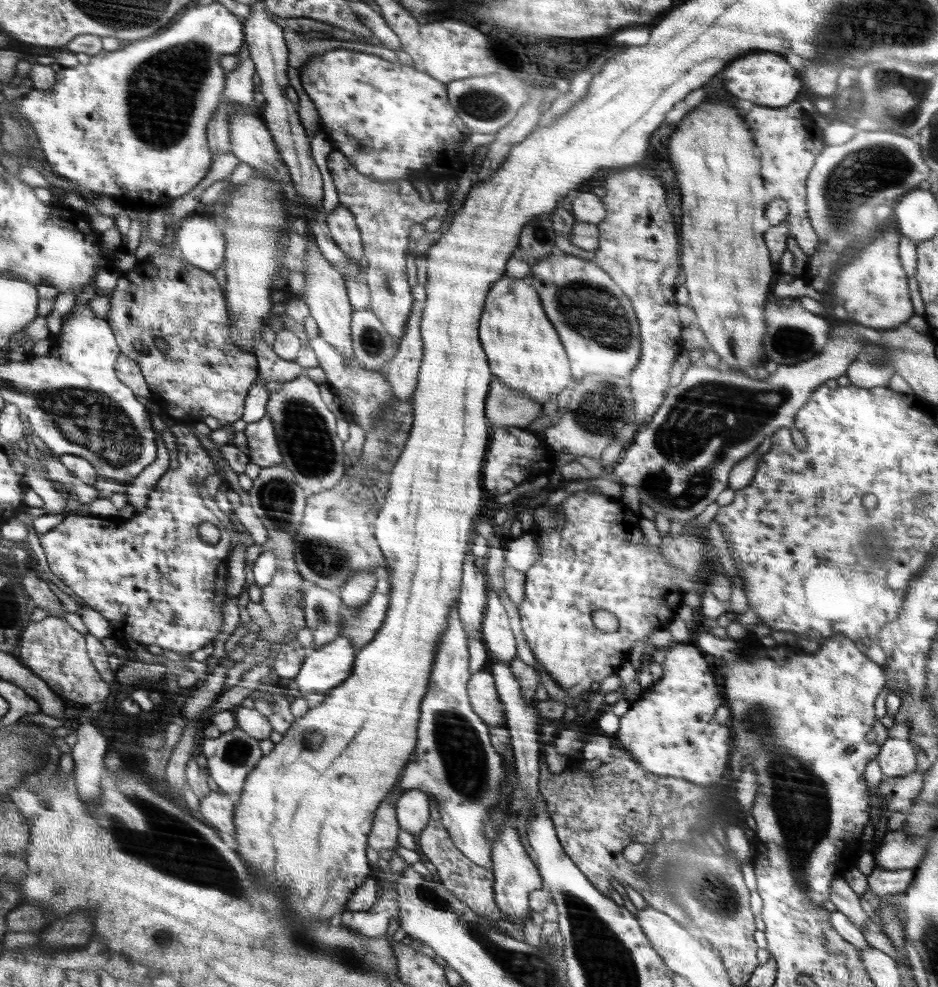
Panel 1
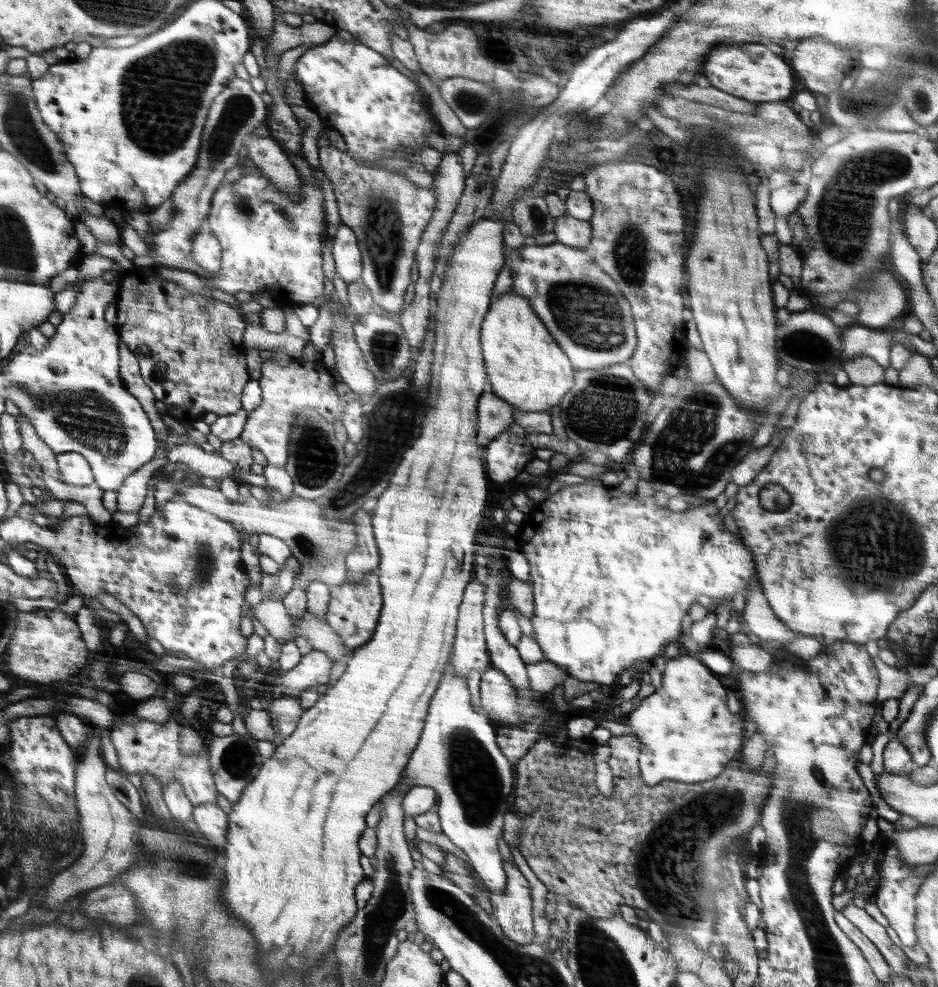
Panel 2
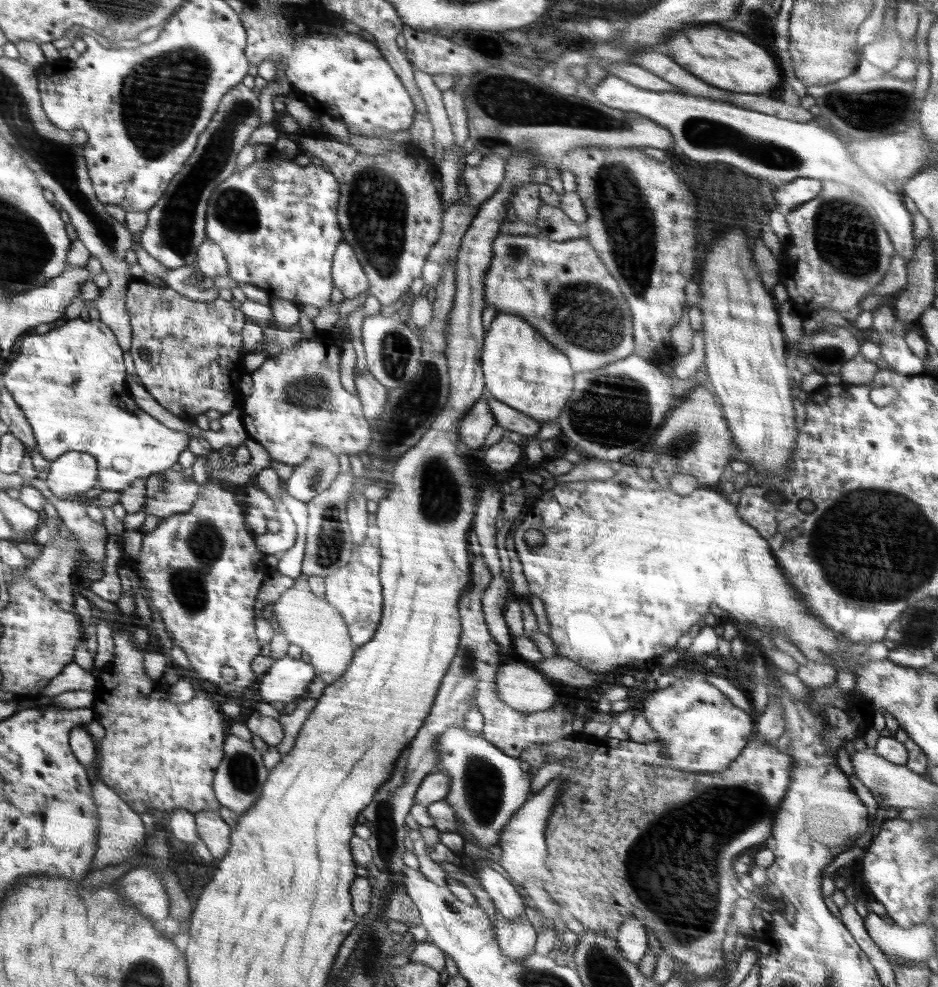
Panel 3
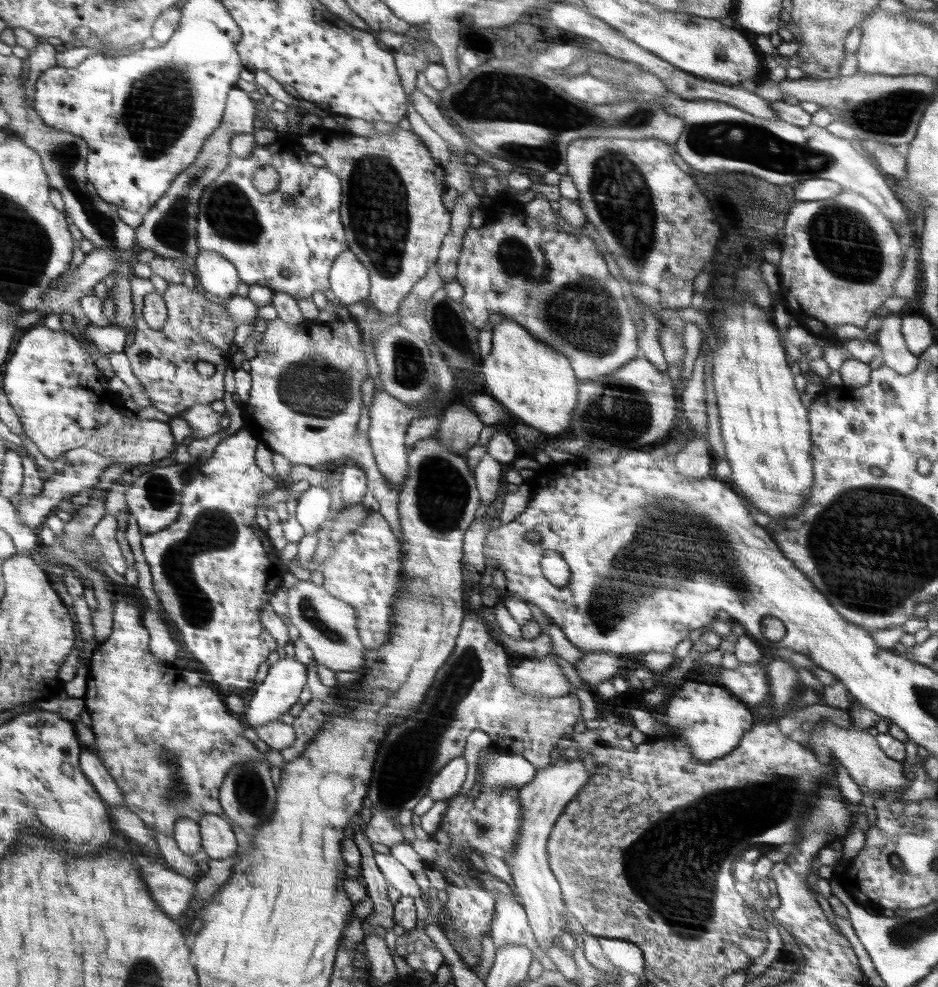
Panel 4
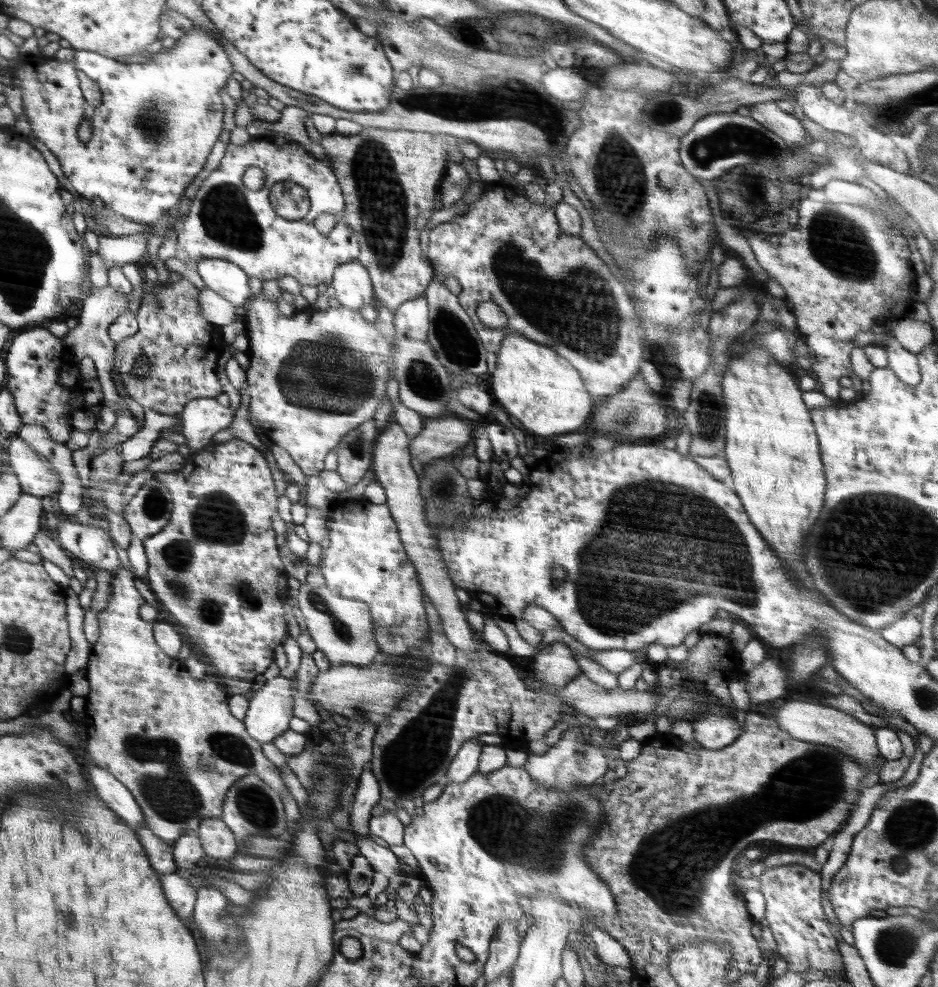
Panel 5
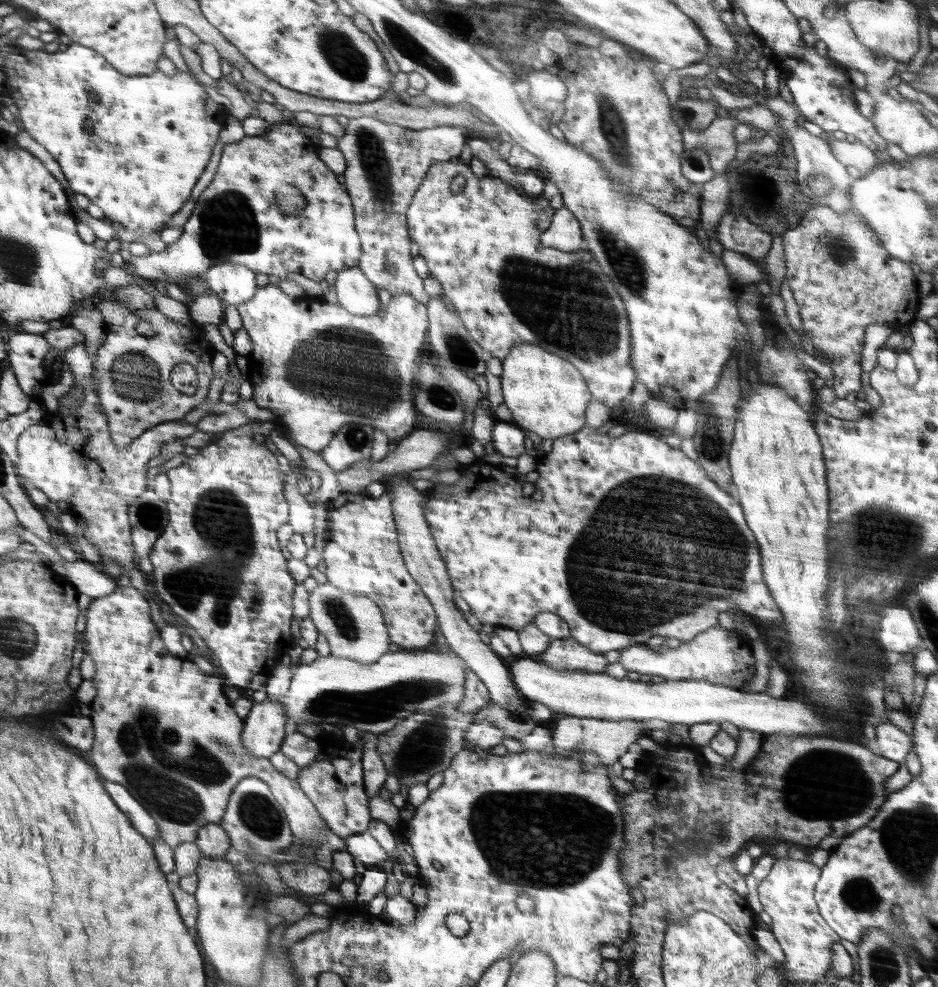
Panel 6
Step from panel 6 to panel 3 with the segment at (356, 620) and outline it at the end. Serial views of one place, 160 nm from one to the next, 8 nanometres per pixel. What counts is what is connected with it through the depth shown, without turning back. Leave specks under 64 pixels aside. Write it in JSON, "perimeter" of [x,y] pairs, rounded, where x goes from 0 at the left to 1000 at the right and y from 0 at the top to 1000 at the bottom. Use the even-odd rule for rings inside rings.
{"perimeter":[[[321,582],[313,587],[311,596],[291,610],[289,621],[294,640],[303,642],[308,652],[317,652],[328,662],[337,683],[351,681],[362,685],[373,675],[380,658],[375,657],[370,631],[346,605],[332,599],[325,584]]]}

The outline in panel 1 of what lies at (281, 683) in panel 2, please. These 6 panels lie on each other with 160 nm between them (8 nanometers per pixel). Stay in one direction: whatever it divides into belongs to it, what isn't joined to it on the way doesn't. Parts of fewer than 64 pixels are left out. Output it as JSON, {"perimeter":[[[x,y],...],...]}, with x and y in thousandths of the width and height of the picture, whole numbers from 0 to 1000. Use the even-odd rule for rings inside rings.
{"perimeter":[[[360,644],[354,650],[325,662],[320,679],[311,687],[309,697],[316,702],[346,701],[361,695],[374,684],[378,673],[374,648]]]}

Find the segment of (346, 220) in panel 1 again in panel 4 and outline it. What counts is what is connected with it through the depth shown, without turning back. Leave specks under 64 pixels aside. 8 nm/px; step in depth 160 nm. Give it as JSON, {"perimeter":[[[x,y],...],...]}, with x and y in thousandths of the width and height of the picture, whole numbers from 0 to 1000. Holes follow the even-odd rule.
{"perimeter":[[[373,252],[367,254],[356,265],[353,293],[366,310],[388,305],[394,299],[394,274]]]}

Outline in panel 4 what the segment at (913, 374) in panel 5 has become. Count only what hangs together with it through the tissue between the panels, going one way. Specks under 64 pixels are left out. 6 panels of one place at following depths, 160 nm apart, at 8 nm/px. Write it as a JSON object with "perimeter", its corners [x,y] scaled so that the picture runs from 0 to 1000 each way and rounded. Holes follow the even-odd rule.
{"perimeter":[[[949,318],[940,324],[935,335],[935,350],[939,353],[942,370],[959,380],[969,380],[977,374],[980,361],[968,355],[961,335],[961,319]]]}

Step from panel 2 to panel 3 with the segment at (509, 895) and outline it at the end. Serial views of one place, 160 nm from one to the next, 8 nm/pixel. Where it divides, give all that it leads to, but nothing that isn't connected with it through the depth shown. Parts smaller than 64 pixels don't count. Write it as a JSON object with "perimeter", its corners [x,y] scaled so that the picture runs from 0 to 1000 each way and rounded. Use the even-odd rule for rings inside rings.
{"perimeter":[[[529,926],[529,940],[530,952],[543,972],[557,975],[569,964],[572,945],[561,927],[552,932],[539,932]]]}

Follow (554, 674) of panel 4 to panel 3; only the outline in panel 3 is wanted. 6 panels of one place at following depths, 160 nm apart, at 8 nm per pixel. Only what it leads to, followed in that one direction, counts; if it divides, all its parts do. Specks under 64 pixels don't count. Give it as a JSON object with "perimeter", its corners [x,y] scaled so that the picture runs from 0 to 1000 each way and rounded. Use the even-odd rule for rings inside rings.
{"perimeter":[[[552,667],[533,677],[528,692],[534,711],[552,721],[584,719],[596,706],[590,691]]]}

